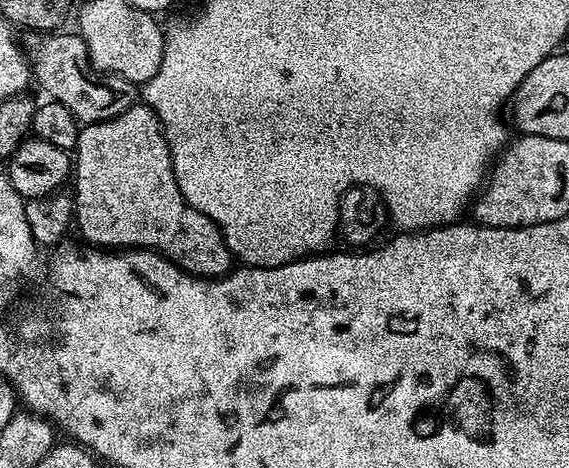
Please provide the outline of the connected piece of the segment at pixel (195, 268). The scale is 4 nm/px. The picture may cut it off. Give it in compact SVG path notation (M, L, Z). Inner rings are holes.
M135 102L123 114L115 118L107 118L103 122L84 125L77 134L77 146L75 149L75 184L77 180L77 192L75 191L75 228L81 231L81 236L86 245L102 250L152 250L161 253L165 259L179 266L184 272L193 276L216 278L225 275L234 267L235 257L225 244L223 234L218 230L217 223L207 214L195 210L185 201L179 190L179 182L175 182L175 170L171 162L169 144L165 140L165 130L161 127L161 119L153 113L148 103Z

